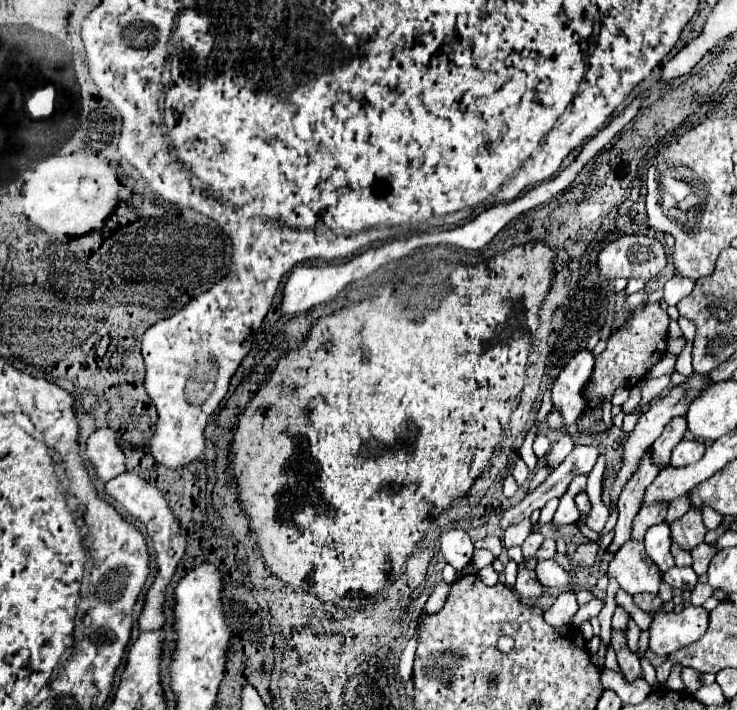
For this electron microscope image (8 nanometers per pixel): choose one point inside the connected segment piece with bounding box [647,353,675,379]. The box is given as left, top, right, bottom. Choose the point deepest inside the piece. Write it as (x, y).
(667, 363)

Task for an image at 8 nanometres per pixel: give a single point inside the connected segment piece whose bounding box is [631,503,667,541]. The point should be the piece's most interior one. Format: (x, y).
(649, 515)

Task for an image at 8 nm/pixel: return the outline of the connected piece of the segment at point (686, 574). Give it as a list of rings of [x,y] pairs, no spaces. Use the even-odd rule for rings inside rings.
[[[671,567],[663,573],[663,581],[671,587],[679,587],[683,591],[693,591],[697,585],[697,575],[691,567]]]

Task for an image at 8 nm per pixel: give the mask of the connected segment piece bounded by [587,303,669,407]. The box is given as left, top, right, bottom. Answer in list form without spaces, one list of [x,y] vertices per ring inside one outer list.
[[[645,303],[633,311],[633,315],[625,321],[623,327],[619,327],[607,341],[607,349],[595,359],[595,369],[591,383],[587,385],[587,397],[591,391],[591,405],[599,405],[601,399],[611,399],[613,391],[617,387],[633,387],[637,385],[649,371],[651,367],[663,357],[667,351],[667,327],[669,327],[669,317],[665,311],[661,311],[659,303]]]

